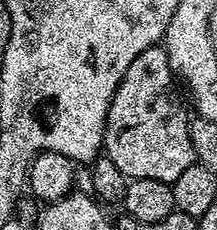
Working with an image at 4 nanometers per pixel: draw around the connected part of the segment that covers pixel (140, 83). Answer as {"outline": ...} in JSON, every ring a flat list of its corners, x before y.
{"outline":[[153,45,147,51,143,51,135,59,135,63,131,63,131,67,127,67,127,75,123,75,123,79,119,83,119,87,115,91,115,95,111,99,111,107,107,111,107,119,105,120,105,144,103,146,104,156,111,159,111,163,115,163,115,167,119,167,119,171,123,171,126,179,155,179,168,183,172,183,175,179,179,179,179,175,183,175,183,171,187,171,187,167,191,167,197,161,195,148,192,147,191,135,189,134,190,114,185,114,185,109,181,106,181,101,177,98,177,93,173,90,175,84,175,76,171,67,168,65,168,56,161,45]]}

